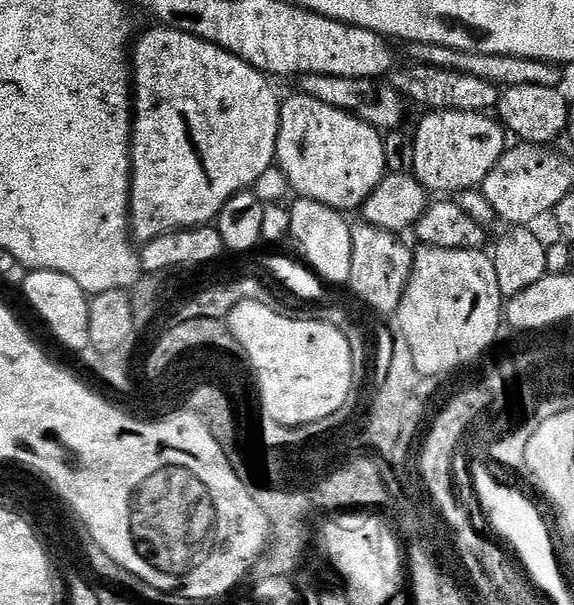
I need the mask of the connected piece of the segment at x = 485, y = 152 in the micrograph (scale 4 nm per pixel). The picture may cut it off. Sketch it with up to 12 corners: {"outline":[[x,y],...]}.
{"outline":[[429,111],[412,132],[426,192],[480,188],[507,150],[492,114]]}

